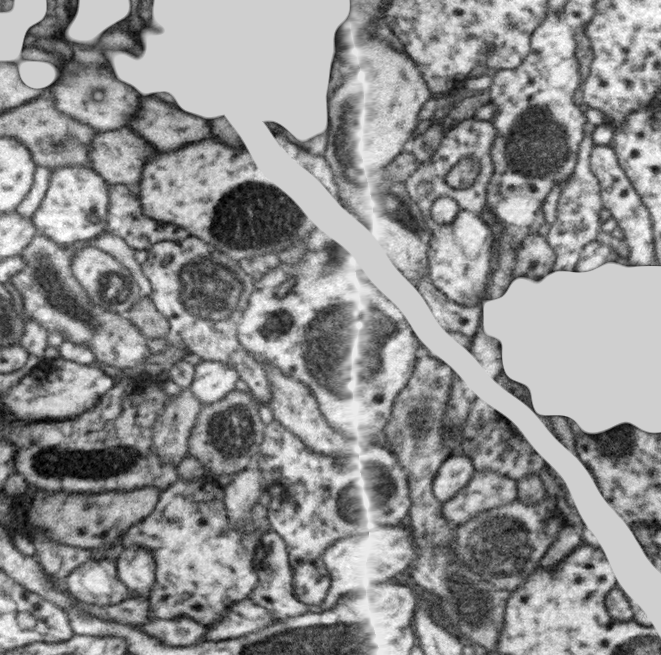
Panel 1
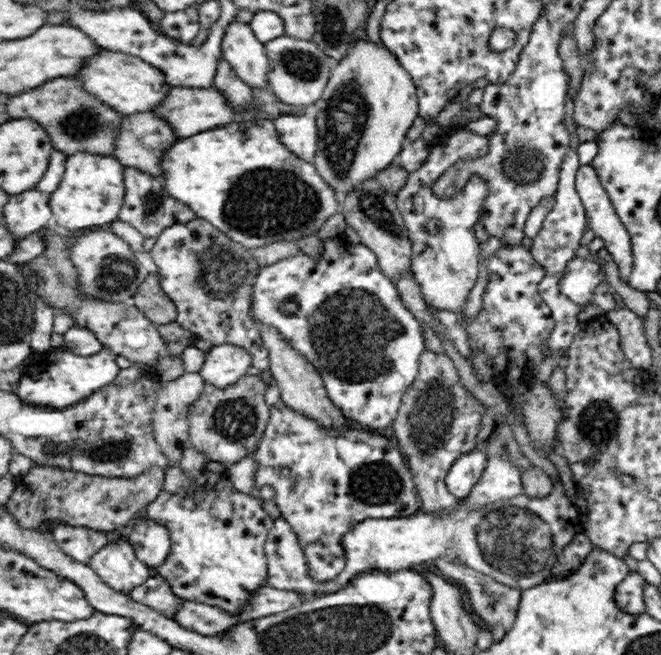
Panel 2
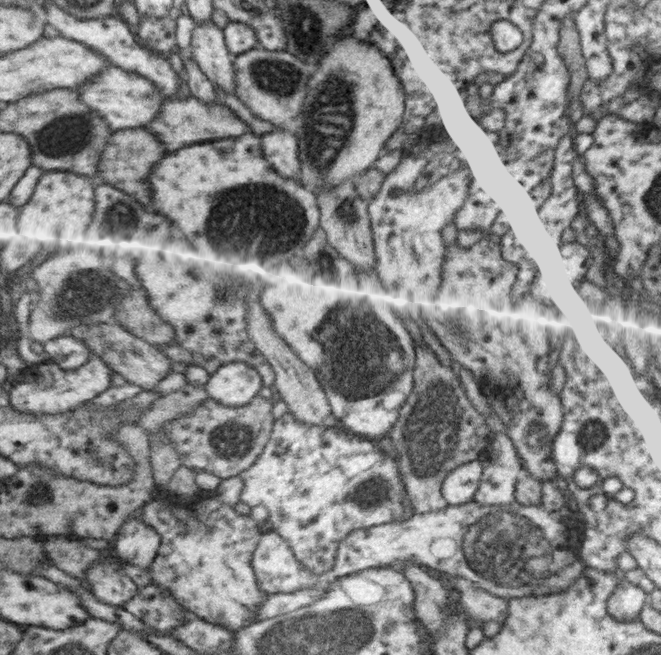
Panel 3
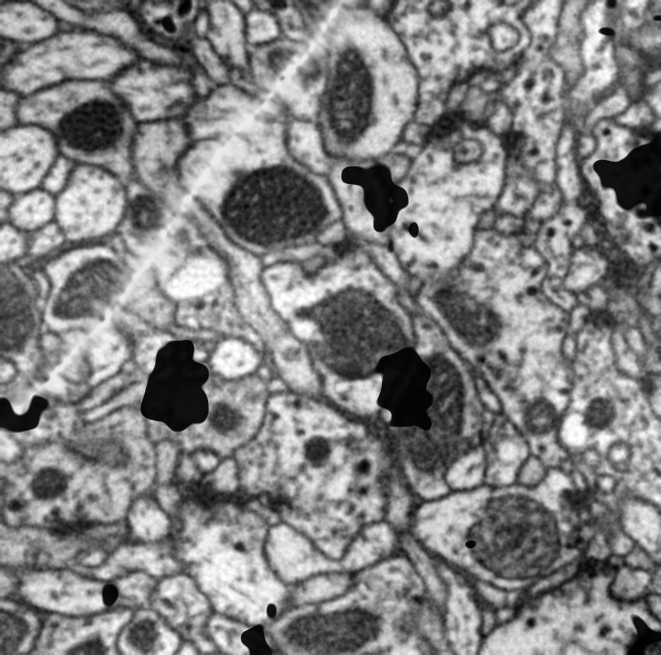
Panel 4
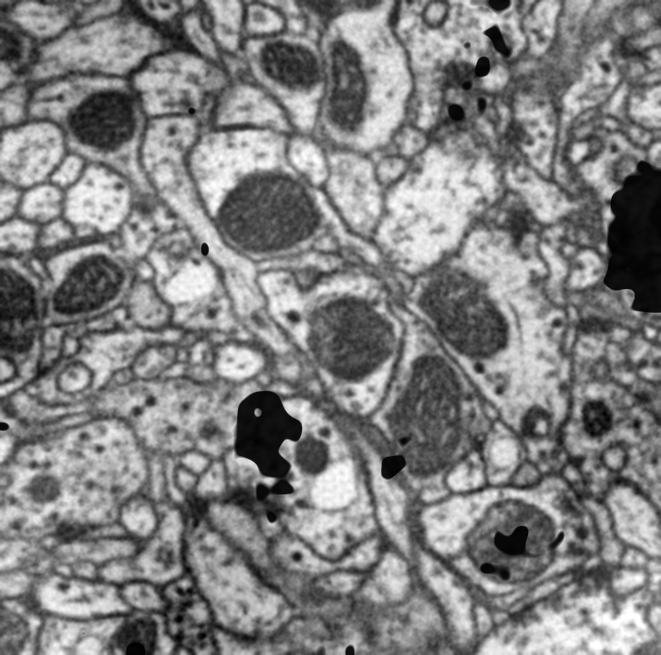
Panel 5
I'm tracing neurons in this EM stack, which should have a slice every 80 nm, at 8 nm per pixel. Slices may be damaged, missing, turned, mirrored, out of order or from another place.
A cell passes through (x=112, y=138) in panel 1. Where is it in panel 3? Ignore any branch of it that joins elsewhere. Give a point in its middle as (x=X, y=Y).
(x=128, y=158)

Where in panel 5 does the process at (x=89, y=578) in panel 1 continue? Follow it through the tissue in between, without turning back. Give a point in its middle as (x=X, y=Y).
(x=143, y=596)

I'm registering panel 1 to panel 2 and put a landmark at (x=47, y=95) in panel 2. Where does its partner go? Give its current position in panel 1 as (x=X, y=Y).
(x=32, y=114)

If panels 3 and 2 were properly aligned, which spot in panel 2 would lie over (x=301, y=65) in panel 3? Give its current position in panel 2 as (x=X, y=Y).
(x=322, y=53)

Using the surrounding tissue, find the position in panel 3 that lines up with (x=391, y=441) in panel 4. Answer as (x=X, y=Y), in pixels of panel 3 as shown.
(x=391, y=456)

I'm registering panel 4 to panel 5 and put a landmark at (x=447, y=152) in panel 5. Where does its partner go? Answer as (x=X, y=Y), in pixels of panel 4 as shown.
(x=450, y=148)

